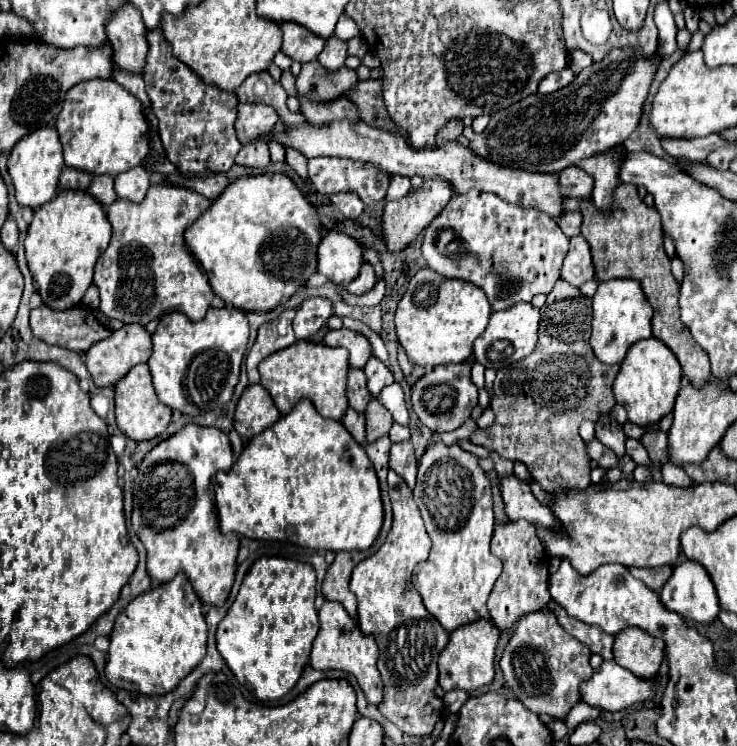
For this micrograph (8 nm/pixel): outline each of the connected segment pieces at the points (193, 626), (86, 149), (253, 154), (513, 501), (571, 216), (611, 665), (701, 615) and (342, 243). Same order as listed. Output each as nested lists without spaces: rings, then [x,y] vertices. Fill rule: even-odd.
[[[179,573],[173,581],[151,589],[147,595],[139,595],[139,599],[133,599],[127,605],[127,611],[123,611],[123,615],[119,615],[119,619],[115,621],[109,641],[111,645],[107,651],[105,677],[111,685],[143,695],[171,693],[179,685],[179,681],[199,665],[199,661],[205,655],[205,643],[207,643],[207,625],[201,613],[201,601],[193,591],[189,579],[183,573]]]
[[[95,79],[87,83],[75,85],[65,95],[63,109],[55,121],[59,141],[63,145],[63,159],[67,167],[91,173],[91,175],[117,175],[121,171],[127,171],[135,165],[143,165],[149,155],[149,125],[141,111],[141,103],[137,97],[133,97],[129,91],[125,91],[121,85],[117,85],[113,79]]]
[[[251,141],[237,153],[237,163],[253,169],[265,169],[269,165],[269,147],[265,141]]]
[[[505,475],[499,477],[499,489],[501,489],[501,499],[505,503],[505,513],[511,521],[525,519],[529,523],[537,523],[547,529],[559,527],[553,513],[535,499],[525,481],[517,479],[515,475]]]
[[[565,211],[559,219],[557,219],[557,225],[561,227],[561,231],[567,235],[567,237],[573,237],[577,235],[581,229],[581,213],[579,211]]]
[[[603,661],[601,671],[579,685],[581,699],[603,711],[621,711],[633,703],[645,701],[655,693],[655,681],[637,679],[615,661]]]
[[[691,559],[673,567],[671,577],[659,589],[659,599],[669,611],[697,623],[711,623],[721,611],[707,571]]]
[[[339,231],[323,235],[317,251],[317,273],[323,273],[329,281],[337,285],[351,283],[363,261],[363,249],[353,237]]]

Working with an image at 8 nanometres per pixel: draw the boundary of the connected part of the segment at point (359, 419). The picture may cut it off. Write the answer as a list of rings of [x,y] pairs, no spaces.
[[[347,409],[341,423],[353,435],[353,439],[357,439],[361,445],[365,443],[365,415],[363,413],[357,413],[355,409]]]

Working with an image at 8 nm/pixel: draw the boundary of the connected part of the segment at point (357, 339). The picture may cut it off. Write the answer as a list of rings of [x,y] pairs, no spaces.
[[[349,329],[329,331],[323,337],[323,345],[345,347],[349,351],[349,367],[359,367],[361,369],[367,363],[367,359],[371,357],[369,341],[357,331],[349,331]]]

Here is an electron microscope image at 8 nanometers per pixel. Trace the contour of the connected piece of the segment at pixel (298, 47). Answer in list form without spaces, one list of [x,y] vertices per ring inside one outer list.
[[[279,23],[279,27],[283,33],[281,51],[297,63],[309,63],[325,47],[325,39],[311,35],[311,31],[307,31],[305,27],[299,27],[297,23]]]

